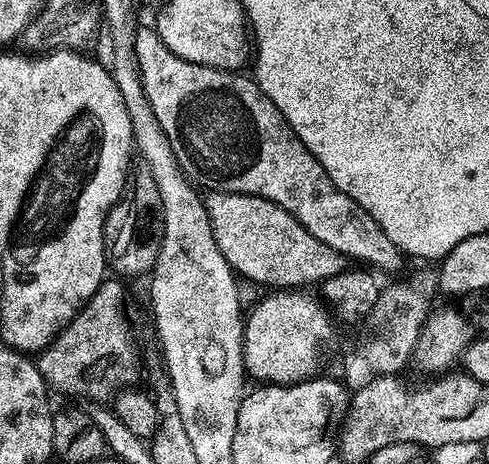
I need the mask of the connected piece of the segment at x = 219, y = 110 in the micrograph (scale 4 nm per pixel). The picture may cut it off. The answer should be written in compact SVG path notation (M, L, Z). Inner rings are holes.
M143 25L138 28L136 33L136 53L140 75L139 83L144 86L142 98L145 100L146 106L153 113L157 113L157 121L161 125L161 129L165 129L165 137L173 149L181 169L192 183L200 188L207 187L206 190L208 192L228 191L229 193L245 193L246 195L265 197L269 201L281 205L281 209L285 209L293 217L297 217L297 221L301 221L301 225L305 225L305 229L309 229L309 233L313 233L313 237L317 237L317 241L325 241L325 245L329 245L331 249L337 249L339 253L347 256L350 260L361 259L365 262L362 264L370 265L372 268L380 267L383 271L395 271L405 262L403 252L400 251L397 245L393 245L393 241L389 241L389 237L385 235L381 225L377 221L373 221L373 217L369 217L369 213L365 213L365 209L361 209L361 205L357 205L357 201L353 201L345 193L341 193L341 189L337 189L337 185L333 185L333 181L329 177L329 173L325 173L321 161L317 161L317 157L313 157L313 153L309 153L309 149L300 141L297 133L293 133L293 129L287 124L285 117L277 109L277 105L273 105L273 101L259 88L254 78L247 76L246 79L243 73L222 71L216 67L206 67L200 63L185 61L185 57L177 57L177 53L173 53L173 49L169 49L169 45L165 45L165 41L161 41L159 32L154 26L145 27Z

